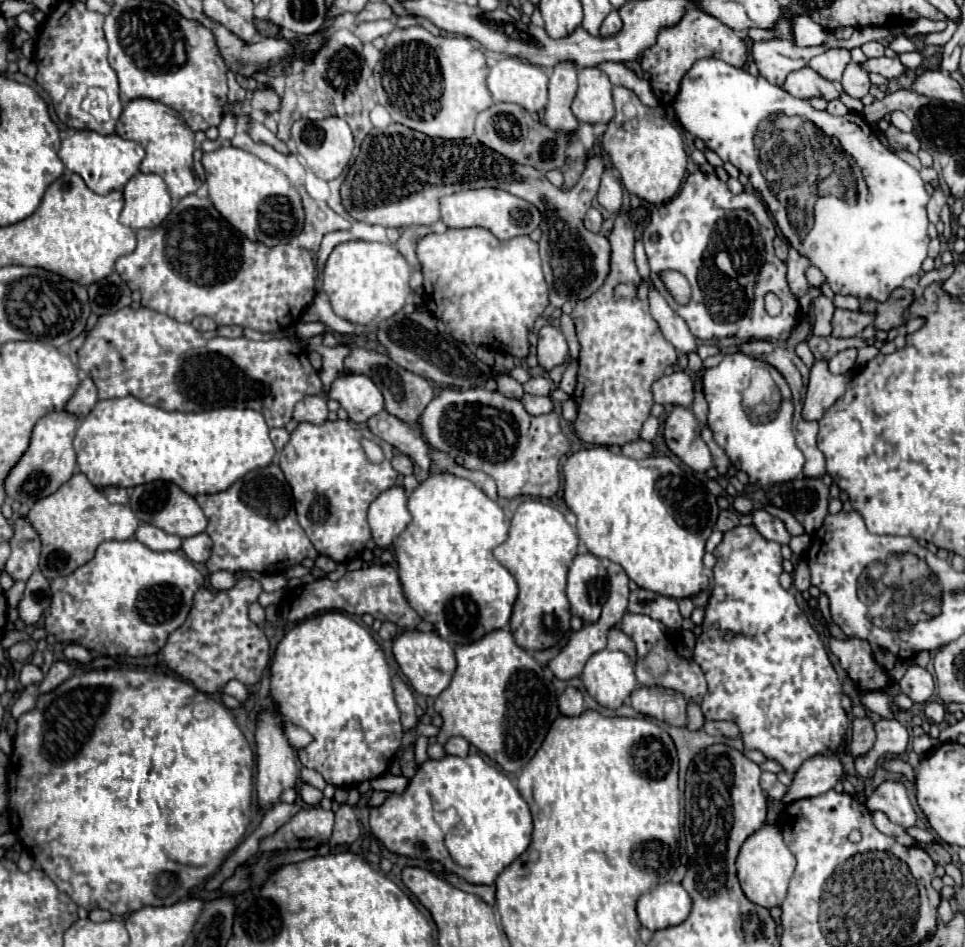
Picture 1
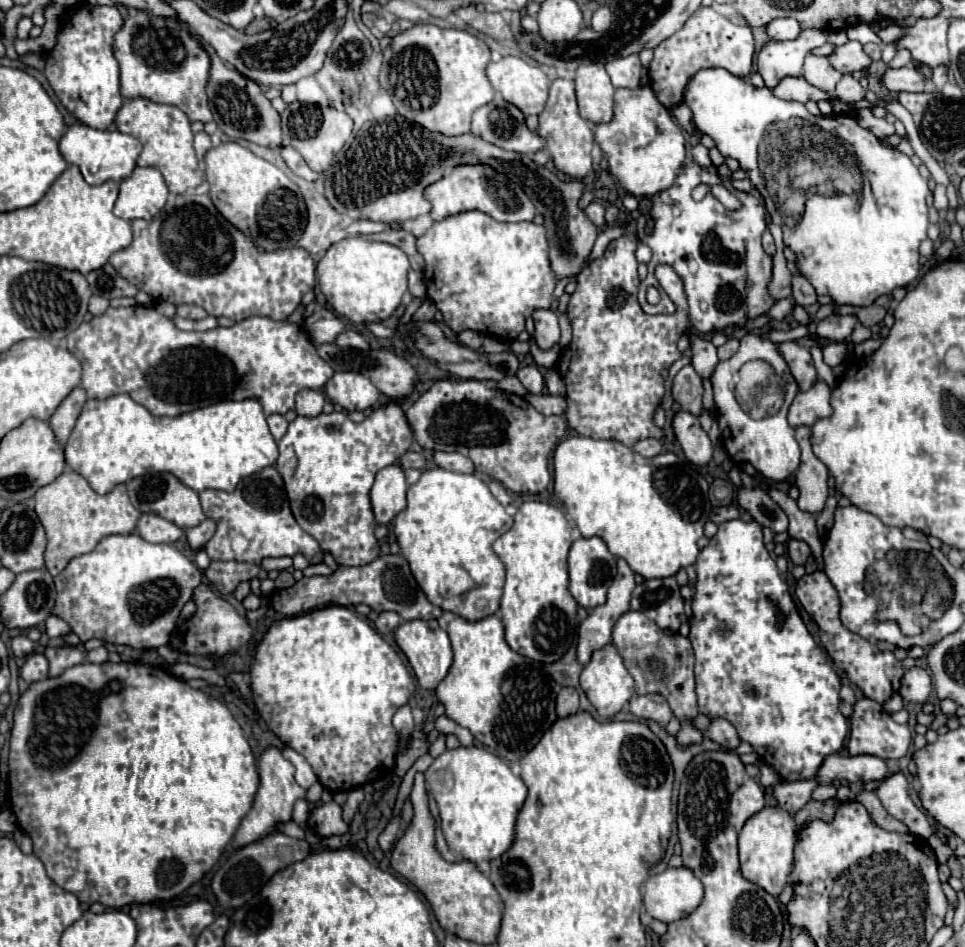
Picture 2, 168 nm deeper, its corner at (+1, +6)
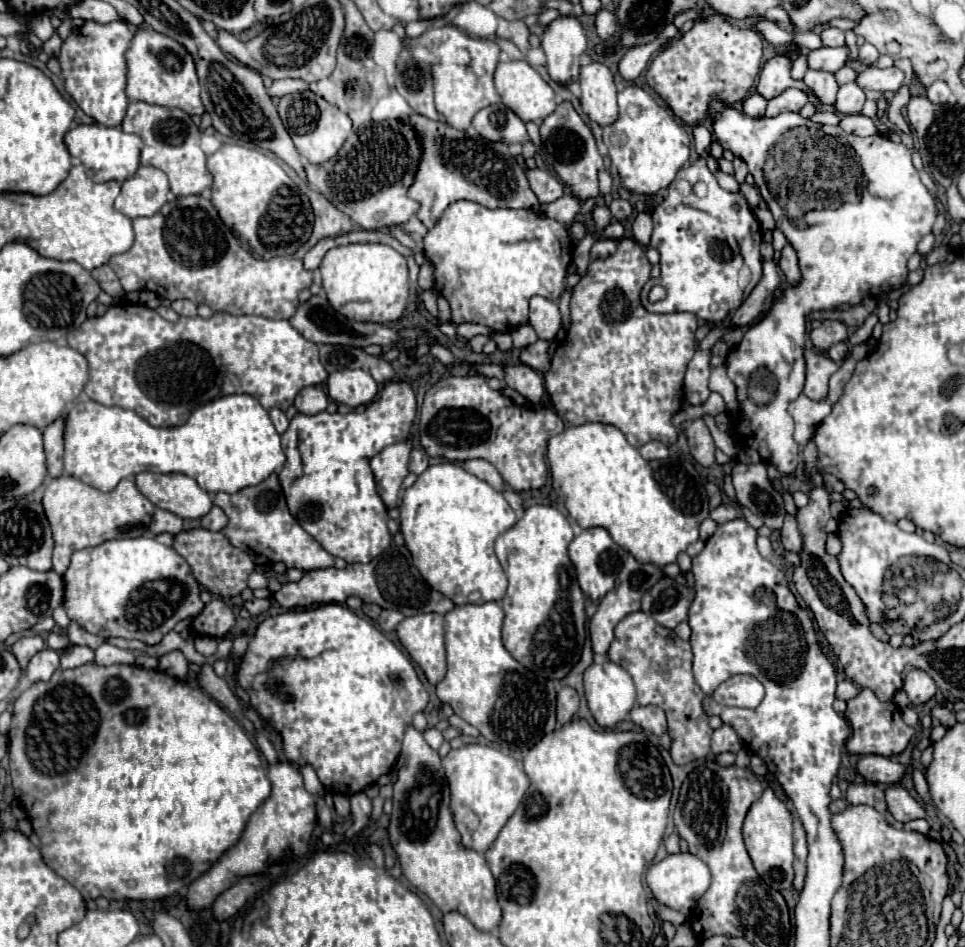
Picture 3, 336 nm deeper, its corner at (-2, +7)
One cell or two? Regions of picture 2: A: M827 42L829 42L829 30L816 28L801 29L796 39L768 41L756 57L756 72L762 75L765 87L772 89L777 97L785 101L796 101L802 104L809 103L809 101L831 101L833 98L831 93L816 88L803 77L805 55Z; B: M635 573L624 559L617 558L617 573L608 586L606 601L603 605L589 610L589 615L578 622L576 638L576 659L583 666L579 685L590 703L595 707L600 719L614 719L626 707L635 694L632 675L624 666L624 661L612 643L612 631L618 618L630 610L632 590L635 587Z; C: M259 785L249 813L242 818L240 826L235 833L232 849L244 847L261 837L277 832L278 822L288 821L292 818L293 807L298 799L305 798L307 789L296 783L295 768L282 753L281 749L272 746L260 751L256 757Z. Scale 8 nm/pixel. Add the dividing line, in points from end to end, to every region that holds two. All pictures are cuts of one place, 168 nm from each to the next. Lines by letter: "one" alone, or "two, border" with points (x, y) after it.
A: two, border (802, 76), (787, 75), (773, 89)
B: two, border (611, 643), (598, 648), (591, 655), (585, 666)
C: one

